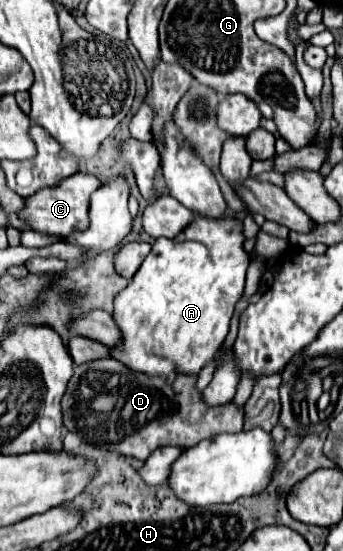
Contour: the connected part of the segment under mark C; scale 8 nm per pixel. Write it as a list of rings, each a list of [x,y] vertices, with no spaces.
[[[75,173],[67,179],[63,179],[53,189],[41,189],[37,195],[25,199],[25,209],[21,211],[21,217],[31,223],[31,227],[45,235],[55,237],[67,237],[71,231],[79,229],[85,231],[89,227],[89,199],[91,193],[97,191],[103,185],[101,179],[97,179],[91,173]]]

